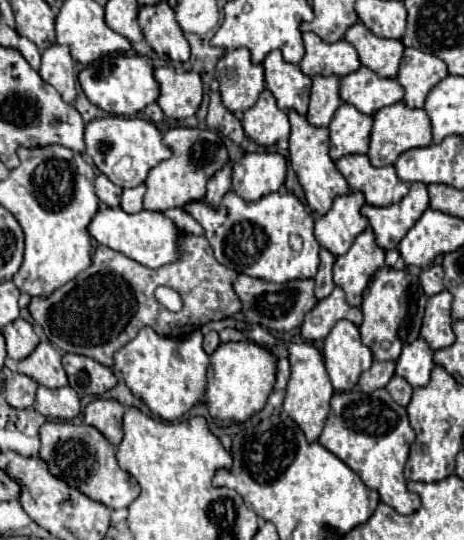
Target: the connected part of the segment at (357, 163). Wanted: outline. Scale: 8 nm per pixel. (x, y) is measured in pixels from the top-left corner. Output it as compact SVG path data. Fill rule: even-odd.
M367 155L341 157L337 161L337 169L347 179L351 191L363 193L367 205L387 207L409 193L409 185L397 177L393 165L377 169L369 163Z

